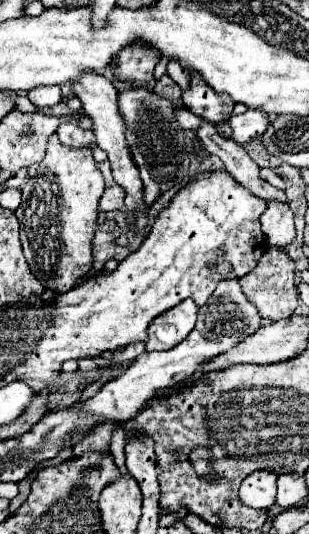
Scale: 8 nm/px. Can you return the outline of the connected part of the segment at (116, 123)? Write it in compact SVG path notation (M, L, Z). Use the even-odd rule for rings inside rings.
M89 71L89 75L81 75L81 79L73 81L71 83L71 91L75 93L75 97L83 103L83 111L85 115L93 121L93 133L97 137L97 147L101 147L105 153L107 153L107 159L111 163L111 171L113 171L113 177L115 181L127 191L127 197L125 197L125 207L129 211L137 211L137 219L135 219L135 231L141 231L145 225L147 225L147 219L145 219L145 203L143 203L143 195L141 195L141 179L139 179L139 171L129 155L129 149L127 149L127 143L125 143L125 121L121 119L121 115L117 113L117 89L113 87L113 83L103 77L101 73L95 73L95 71Z

